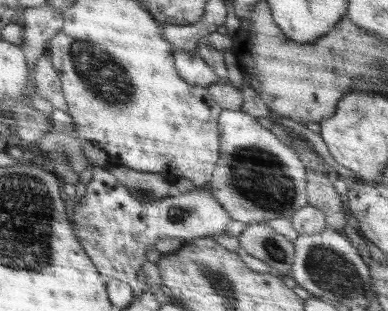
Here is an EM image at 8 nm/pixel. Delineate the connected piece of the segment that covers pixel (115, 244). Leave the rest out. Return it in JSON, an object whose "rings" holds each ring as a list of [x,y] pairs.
{"rings":[[[93,166],[91,181],[85,186],[86,196],[80,201],[73,200],[76,205],[71,216],[73,232],[106,279],[117,279],[132,287],[138,283],[138,270],[146,261],[147,251],[154,249],[158,239],[207,238],[225,233],[228,225],[234,223],[206,188],[195,188],[177,197],[166,196],[160,201],[138,201],[109,170],[96,166]]]}

